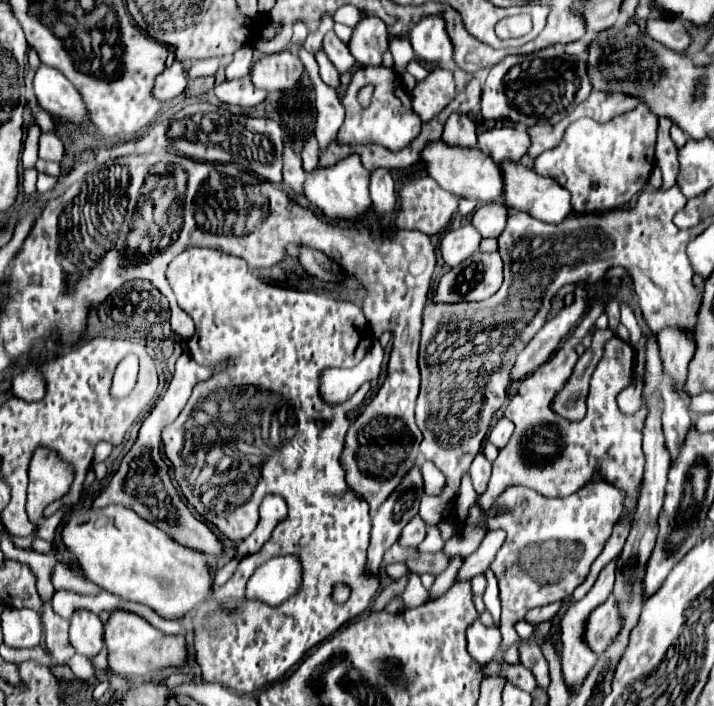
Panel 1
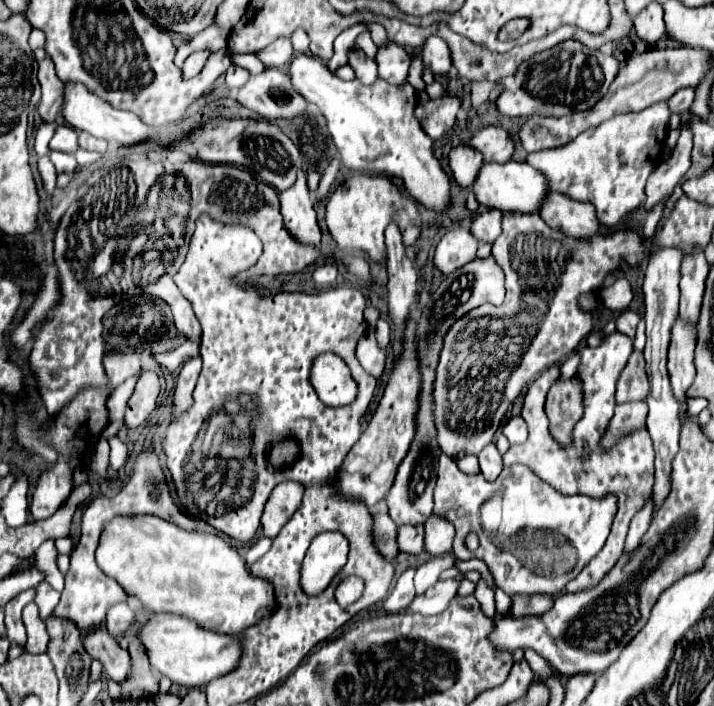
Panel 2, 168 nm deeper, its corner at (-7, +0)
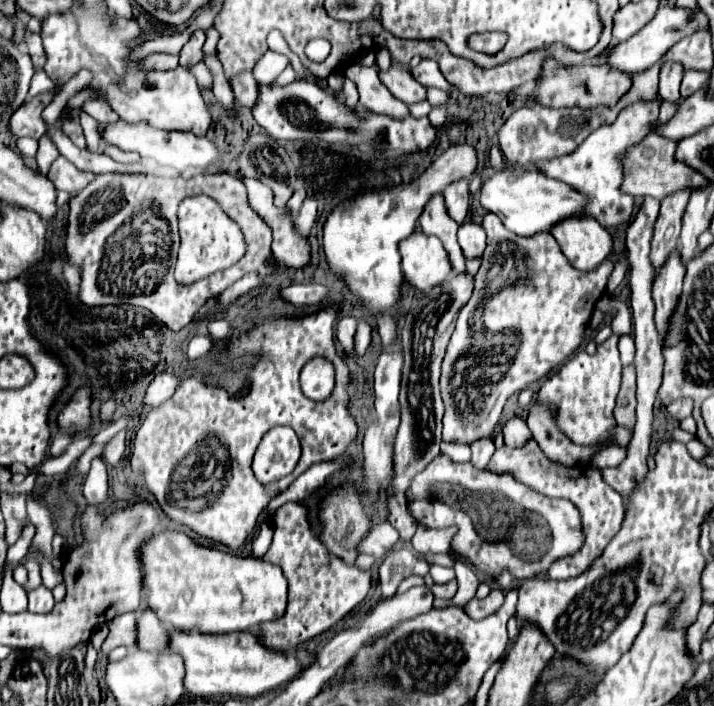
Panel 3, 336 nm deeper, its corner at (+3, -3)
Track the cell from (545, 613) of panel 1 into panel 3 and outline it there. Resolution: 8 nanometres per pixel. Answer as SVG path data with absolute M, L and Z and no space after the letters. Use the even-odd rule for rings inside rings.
M494 588L484 600L472 598L470 604L466 604L466 614L470 612L470 618L482 620L482 618L494 614L502 604L504 604L504 592L500 588Z

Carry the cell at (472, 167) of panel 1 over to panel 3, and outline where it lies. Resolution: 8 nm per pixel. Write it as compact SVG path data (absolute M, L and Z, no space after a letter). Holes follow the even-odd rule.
M500 170L492 174L480 190L480 204L486 212L500 216L504 226L520 236L532 236L536 232L550 230L556 222L582 214L584 196L566 186L560 180L548 178L538 170Z

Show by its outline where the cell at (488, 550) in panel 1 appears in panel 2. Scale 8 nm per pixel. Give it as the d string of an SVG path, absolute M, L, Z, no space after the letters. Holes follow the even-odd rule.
M462 575L456 577L456 579L446 579L446 581L434 583L422 595L416 595L412 599L412 603L400 613L410 613L410 615L414 615L414 613L420 613L420 615L438 615L438 613L442 613L448 607L450 599L456 595L460 579L462 579Z

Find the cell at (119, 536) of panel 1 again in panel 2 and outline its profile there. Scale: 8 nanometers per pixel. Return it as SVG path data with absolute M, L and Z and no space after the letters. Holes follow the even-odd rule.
M154 515L116 517L108 523L96 549L96 563L108 577L120 581L124 591L138 597L144 609L154 613L174 613L200 621L204 629L220 629L220 633L242 635L248 627L270 617L276 611L276 593L270 581L254 577L246 561L216 533L186 531Z

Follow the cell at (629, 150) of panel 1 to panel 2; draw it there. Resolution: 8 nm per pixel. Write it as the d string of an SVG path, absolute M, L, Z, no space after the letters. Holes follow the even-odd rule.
M656 103L636 113L612 117L596 129L580 133L580 137L568 145L528 153L526 163L540 169L548 177L554 191L582 203L592 203L600 223L614 227L626 213L632 213L644 203L644 185L652 169L660 163L668 133L668 119L668 105Z

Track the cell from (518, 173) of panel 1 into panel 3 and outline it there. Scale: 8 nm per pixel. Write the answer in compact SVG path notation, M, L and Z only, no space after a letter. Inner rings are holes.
M590 216L556 224L550 234L556 236L560 250L578 270L596 268L612 252L612 236Z

